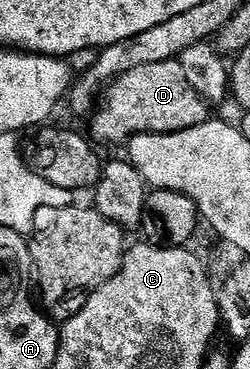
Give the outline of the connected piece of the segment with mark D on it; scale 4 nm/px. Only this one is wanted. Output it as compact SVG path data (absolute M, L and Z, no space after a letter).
M175 59L159 61L155 65L139 65L139 69L123 73L104 88L99 106L88 120L88 134L98 144L125 145L136 135L166 135L203 125L210 122L209 111L210 104L199 92L191 89L191 81L187 81L181 62Z

